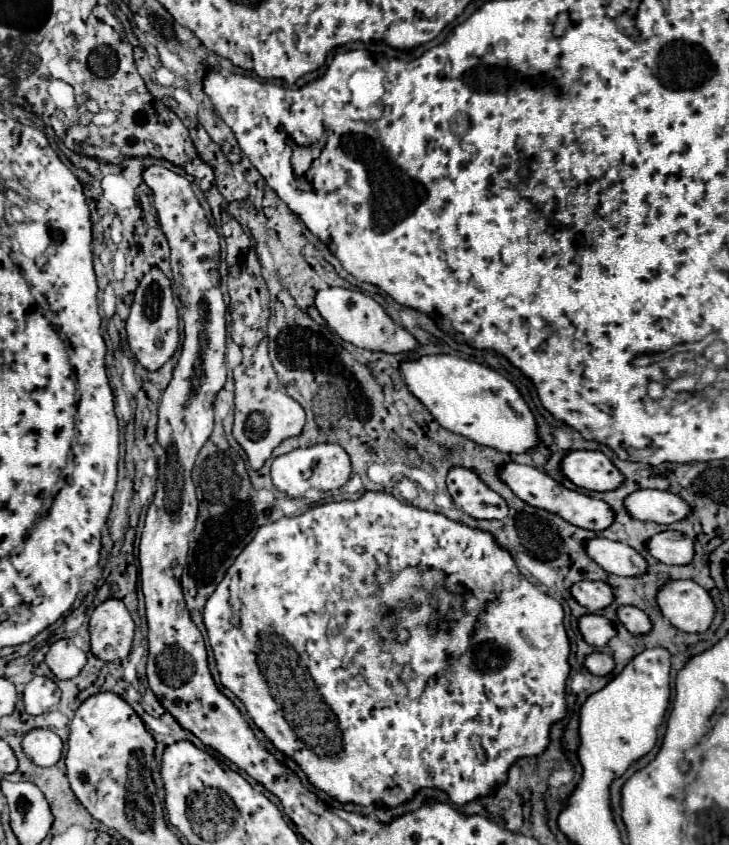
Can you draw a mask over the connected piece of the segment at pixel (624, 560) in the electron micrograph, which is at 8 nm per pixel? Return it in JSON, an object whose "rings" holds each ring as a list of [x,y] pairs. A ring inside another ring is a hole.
{"rings":[[[609,538],[585,540],[585,552],[603,570],[617,576],[639,576],[645,574],[647,562],[631,546],[615,542]]]}

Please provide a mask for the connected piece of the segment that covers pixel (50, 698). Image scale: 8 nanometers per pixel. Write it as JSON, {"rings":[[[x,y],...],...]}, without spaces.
{"rings":[[[35,676],[31,682],[27,682],[23,690],[23,706],[27,714],[45,714],[49,708],[57,706],[61,698],[61,690],[51,678]]]}

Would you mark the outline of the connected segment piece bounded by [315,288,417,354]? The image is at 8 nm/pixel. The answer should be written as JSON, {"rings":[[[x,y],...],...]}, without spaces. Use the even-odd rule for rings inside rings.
{"rings":[[[325,288],[315,294],[315,308],[323,316],[323,320],[335,330],[335,334],[351,342],[357,348],[381,350],[381,352],[411,352],[417,348],[417,340],[401,326],[397,326],[389,314],[367,294],[345,290],[345,288]]]}

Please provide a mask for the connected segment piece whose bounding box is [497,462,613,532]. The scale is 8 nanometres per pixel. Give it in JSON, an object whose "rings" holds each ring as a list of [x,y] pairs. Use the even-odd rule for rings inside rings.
{"rings":[[[507,462],[507,464],[503,464],[499,468],[497,474],[499,474],[499,480],[505,482],[513,490],[513,494],[519,496],[523,502],[527,502],[529,506],[553,512],[553,514],[561,516],[563,520],[567,520],[573,526],[597,532],[597,530],[605,530],[613,522],[613,512],[609,510],[609,506],[605,506],[603,500],[579,494],[575,490],[567,490],[565,486],[561,486],[553,478],[549,478],[545,472],[541,472],[541,470],[533,468],[533,466],[523,466],[523,464],[517,464],[517,462]]]}

